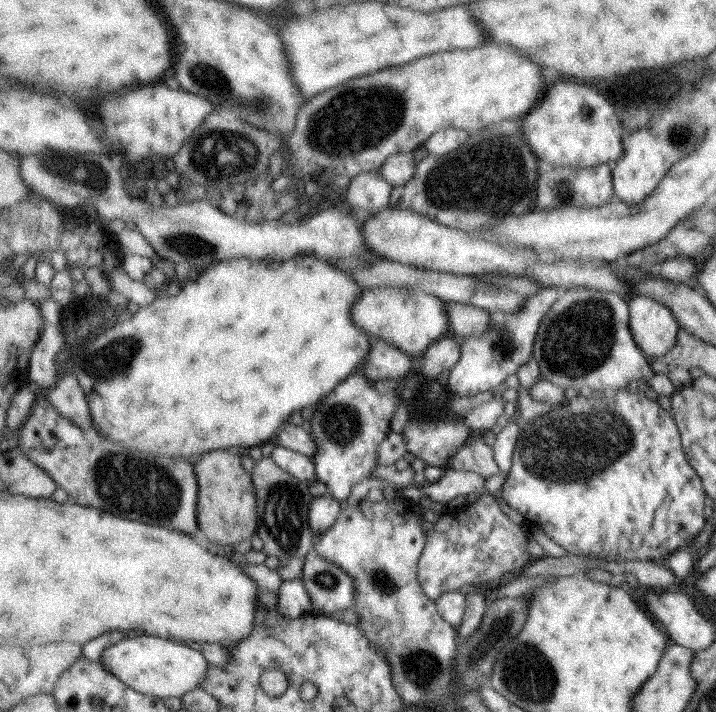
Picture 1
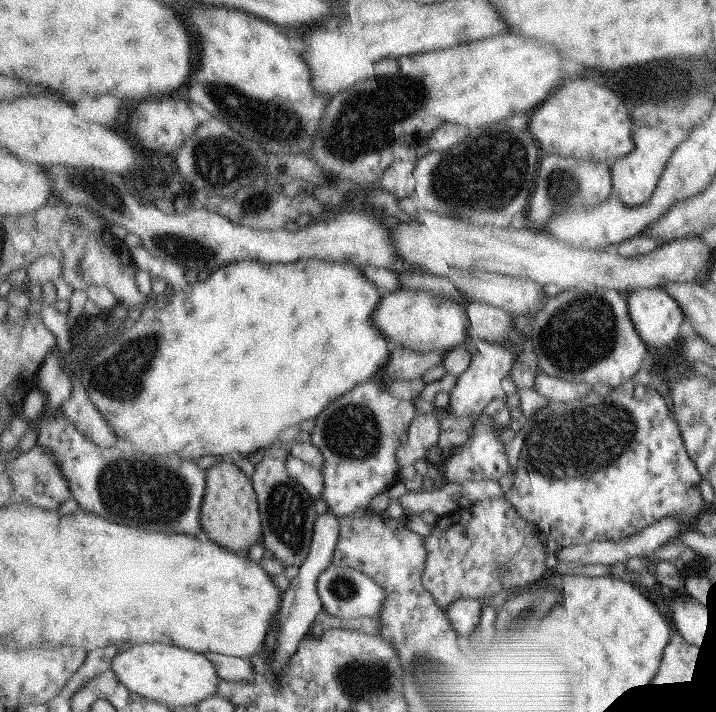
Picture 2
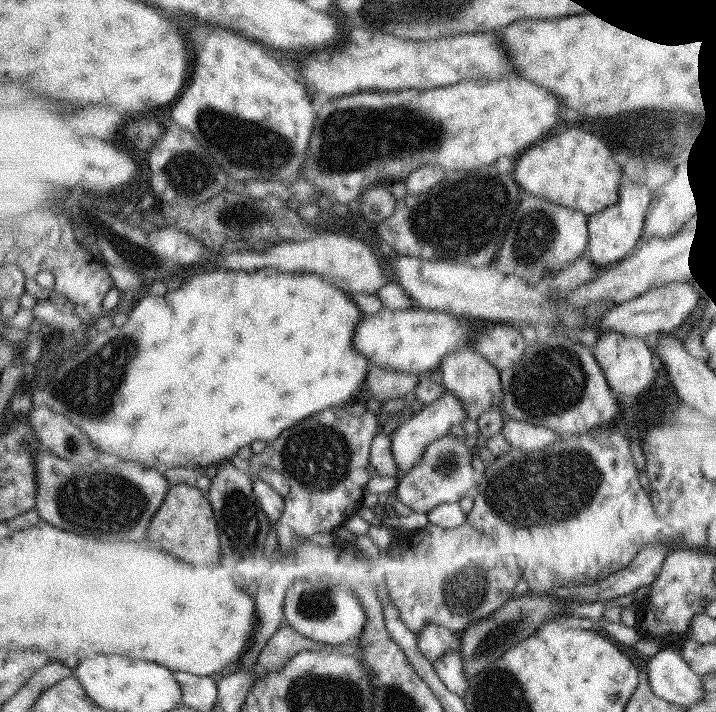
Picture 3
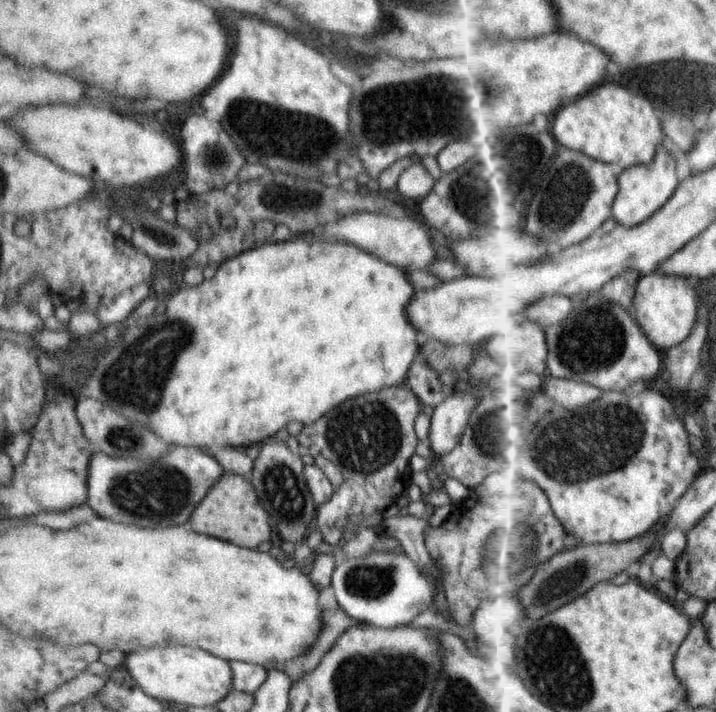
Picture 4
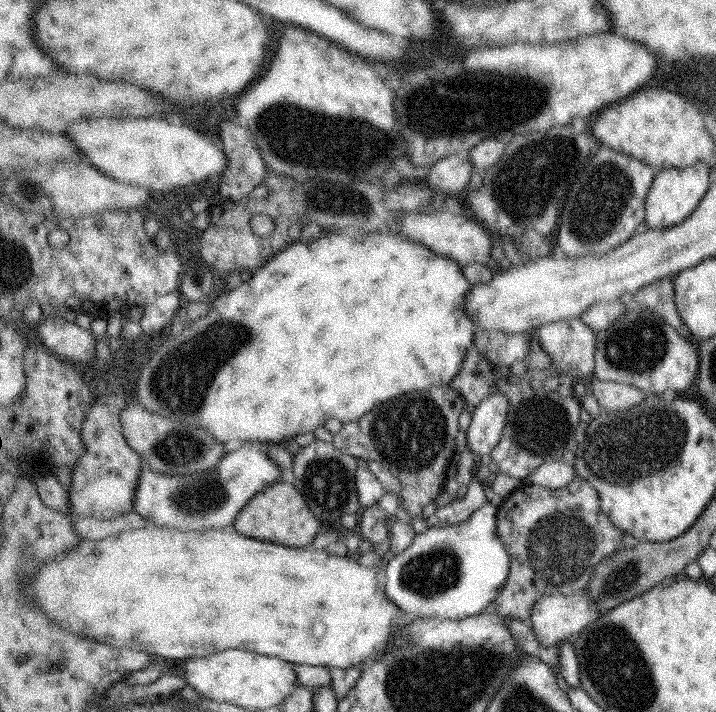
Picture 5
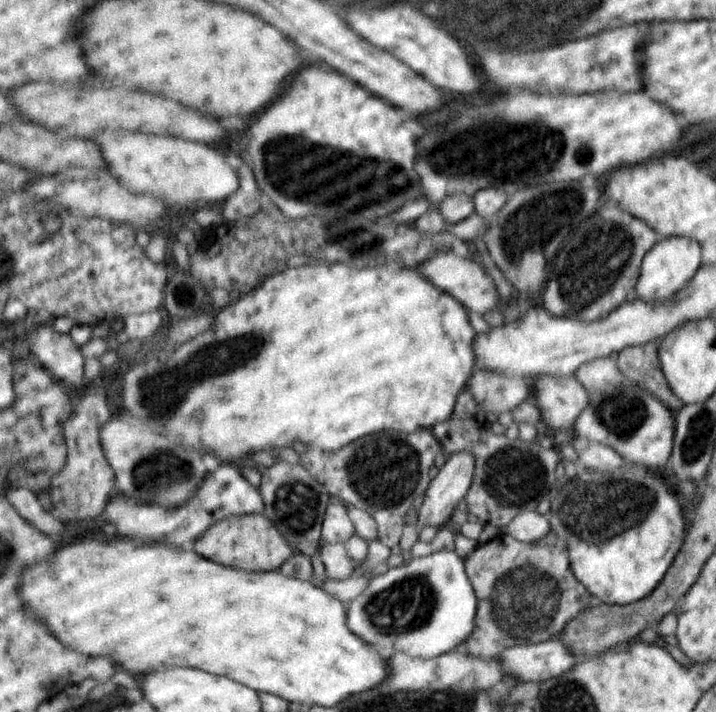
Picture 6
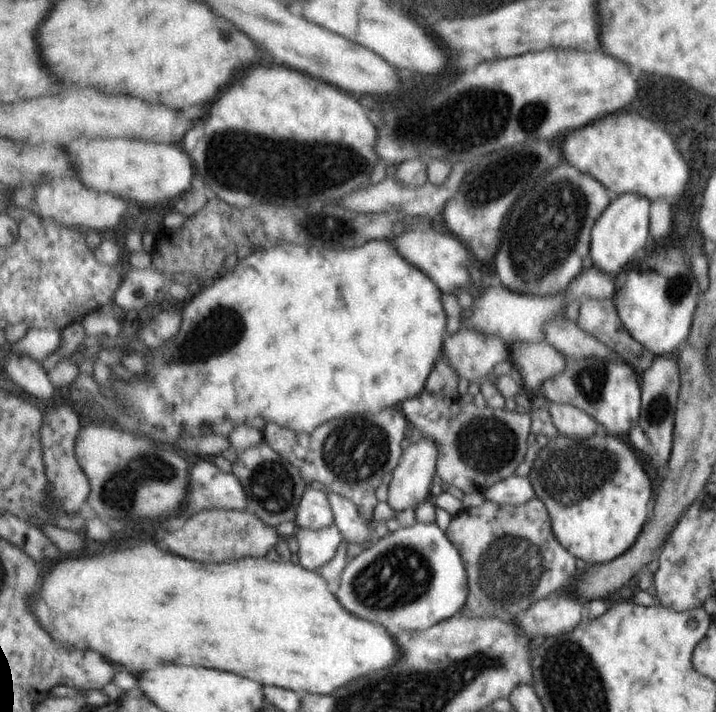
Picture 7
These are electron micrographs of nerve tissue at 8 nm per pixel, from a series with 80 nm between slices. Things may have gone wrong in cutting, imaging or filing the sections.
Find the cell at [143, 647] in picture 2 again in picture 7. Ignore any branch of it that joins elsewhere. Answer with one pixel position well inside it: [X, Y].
[215, 698]

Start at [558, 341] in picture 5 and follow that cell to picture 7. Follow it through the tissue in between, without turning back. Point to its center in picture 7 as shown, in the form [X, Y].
[537, 362]

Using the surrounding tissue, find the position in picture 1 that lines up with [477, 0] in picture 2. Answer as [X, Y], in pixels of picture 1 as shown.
[479, 7]

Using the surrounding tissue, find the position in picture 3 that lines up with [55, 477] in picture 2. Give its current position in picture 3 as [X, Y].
[11, 483]

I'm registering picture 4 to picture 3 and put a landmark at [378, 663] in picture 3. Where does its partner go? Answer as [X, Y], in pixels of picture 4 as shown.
[420, 639]

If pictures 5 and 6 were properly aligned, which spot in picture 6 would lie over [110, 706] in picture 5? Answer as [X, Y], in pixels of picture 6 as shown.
[55, 711]

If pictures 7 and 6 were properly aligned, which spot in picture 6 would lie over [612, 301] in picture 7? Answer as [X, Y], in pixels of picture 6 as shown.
[656, 345]

